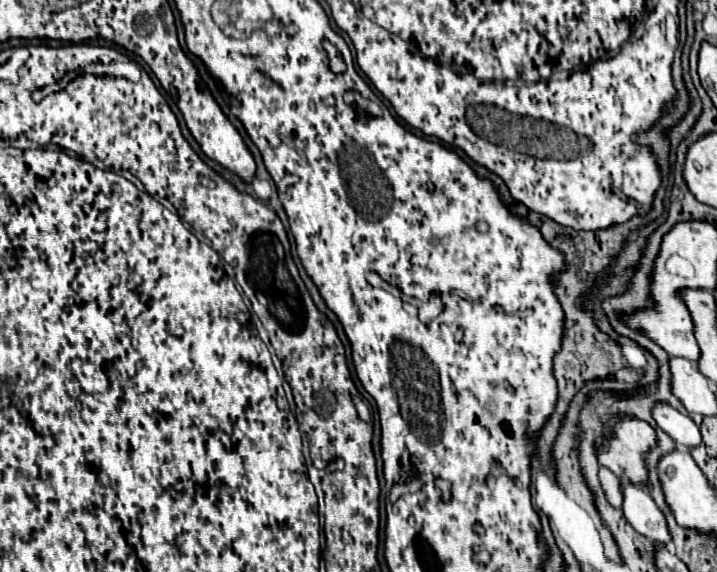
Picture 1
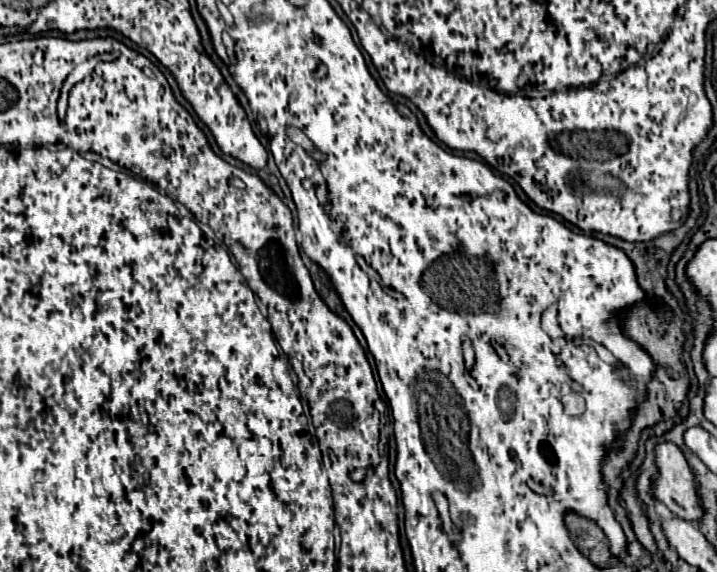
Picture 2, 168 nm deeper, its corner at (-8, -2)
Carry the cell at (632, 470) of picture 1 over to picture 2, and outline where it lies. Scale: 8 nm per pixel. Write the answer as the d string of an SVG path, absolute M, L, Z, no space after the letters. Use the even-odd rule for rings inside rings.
M658 443L654 447L656 469L650 483L650 495L664 503L672 513L682 519L698 519L698 495L692 481L692 471L684 453L674 443Z

